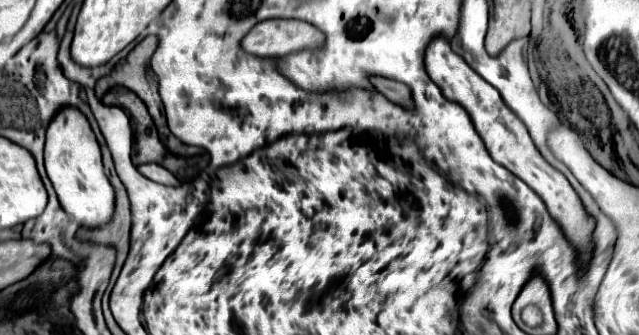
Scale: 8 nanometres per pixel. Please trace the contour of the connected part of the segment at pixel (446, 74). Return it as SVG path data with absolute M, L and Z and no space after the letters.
M442 35L434 37L428 43L424 61L426 61L426 71L428 71L430 79L442 89L444 97L460 103L468 111L468 115L474 121L474 127L476 127L478 135L482 137L492 159L496 163L504 165L524 183L528 183L544 199L552 217L556 217L556 221L562 225L568 241L572 241L580 249L582 263L586 263L590 257L590 247L592 247L592 229L594 229L592 217L588 217L584 213L584 207L580 205L580 199L578 199L576 191L572 189L572 185L568 183L568 179L544 161L544 157L532 143L526 125L506 107L498 89L492 87L486 79L482 79L458 53L454 53L450 47L450 41L446 41Z

